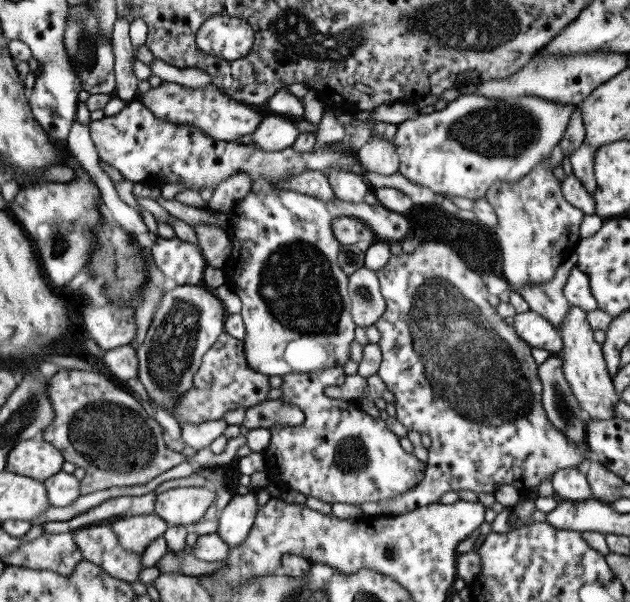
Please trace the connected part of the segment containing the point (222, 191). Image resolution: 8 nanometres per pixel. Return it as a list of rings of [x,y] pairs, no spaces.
[[[236,172],[215,186],[206,207],[213,212],[228,212],[252,188],[249,176],[244,172]]]

